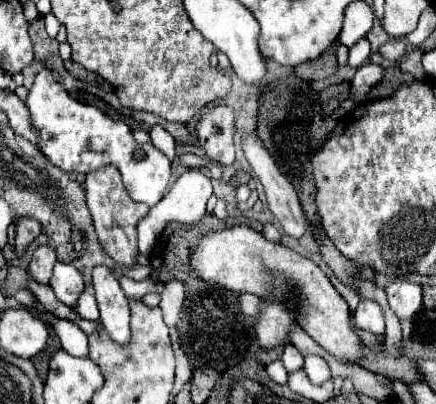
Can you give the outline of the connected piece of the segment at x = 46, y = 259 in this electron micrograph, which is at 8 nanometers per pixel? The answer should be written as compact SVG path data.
M40 245L28 265L28 275L30 279L34 279L36 283L48 285L50 277L52 277L52 267L56 263L56 251L50 245Z

